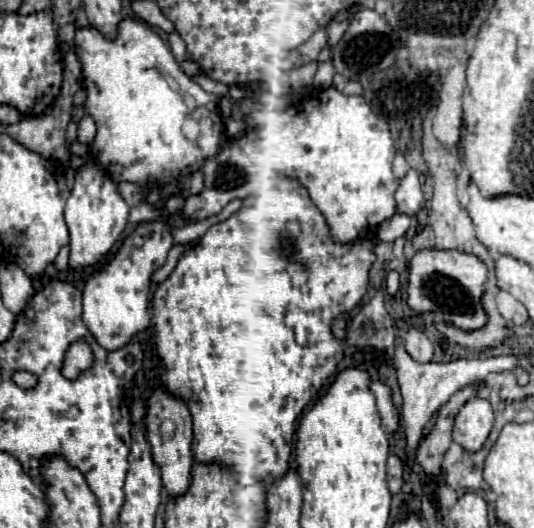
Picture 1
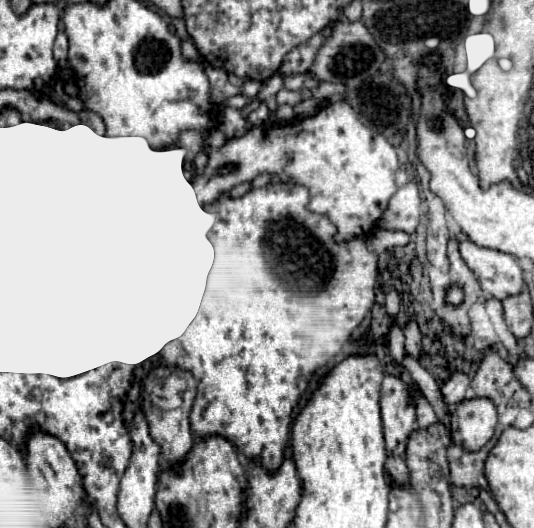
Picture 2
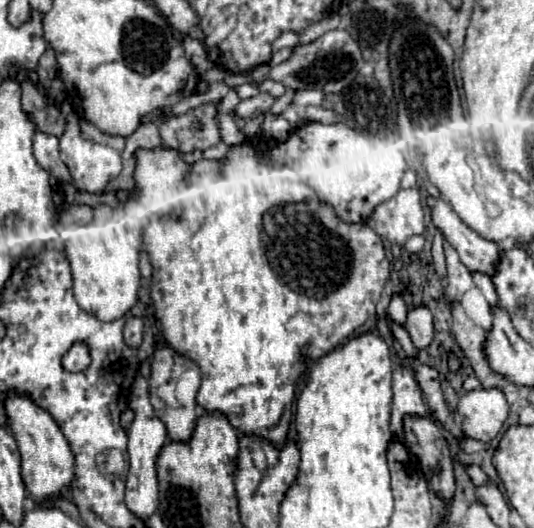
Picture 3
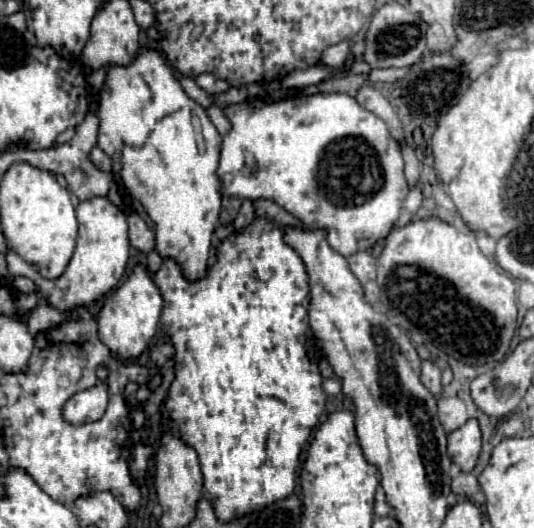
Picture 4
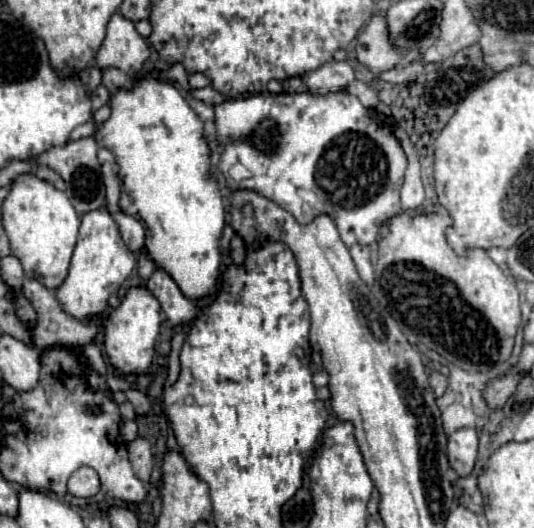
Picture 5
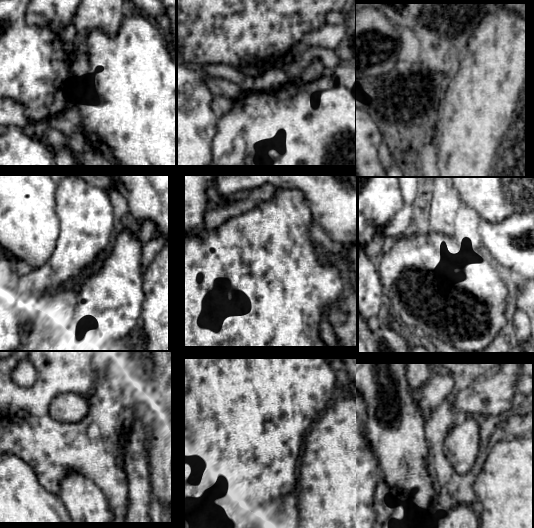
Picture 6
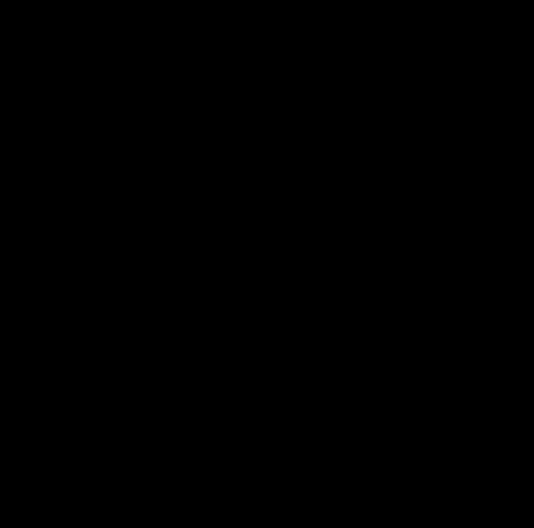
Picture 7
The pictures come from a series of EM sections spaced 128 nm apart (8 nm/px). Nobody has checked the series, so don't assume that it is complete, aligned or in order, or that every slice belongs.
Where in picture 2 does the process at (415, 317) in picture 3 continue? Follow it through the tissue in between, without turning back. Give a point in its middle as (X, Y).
(413, 334)

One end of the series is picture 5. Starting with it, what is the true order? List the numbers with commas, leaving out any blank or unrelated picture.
5, 4, 6, 1, 2, 3

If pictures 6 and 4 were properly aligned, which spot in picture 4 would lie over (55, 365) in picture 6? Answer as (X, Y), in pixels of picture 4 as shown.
(58, 368)

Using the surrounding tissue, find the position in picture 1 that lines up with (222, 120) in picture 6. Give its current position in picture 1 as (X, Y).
(226, 143)

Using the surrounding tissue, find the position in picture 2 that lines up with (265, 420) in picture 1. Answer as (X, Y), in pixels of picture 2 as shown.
(266, 427)

